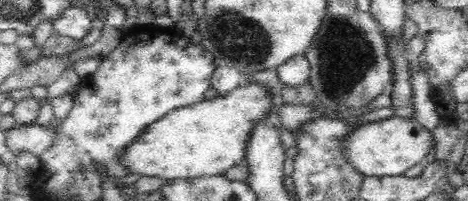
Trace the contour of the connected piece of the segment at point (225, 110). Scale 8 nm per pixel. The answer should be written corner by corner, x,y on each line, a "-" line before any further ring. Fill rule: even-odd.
260,82
242,83
238,88
230,90
224,96
218,95
214,100
200,101
187,107
168,112
166,116
154,122
138,137
123,154
122,163
130,169
130,173
138,176
156,176
162,180
175,178
192,178
223,174
232,166
245,160
248,146
256,128
270,119
274,112
272,88

